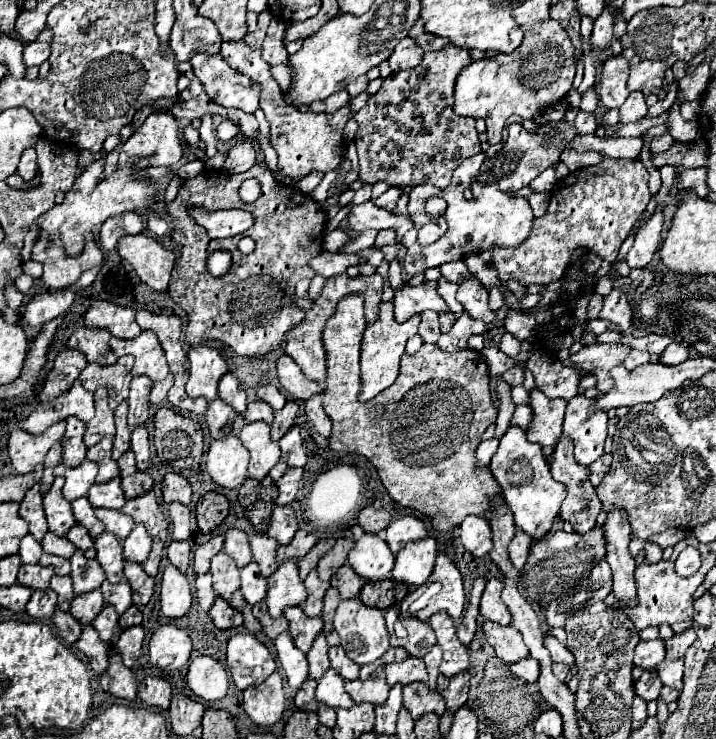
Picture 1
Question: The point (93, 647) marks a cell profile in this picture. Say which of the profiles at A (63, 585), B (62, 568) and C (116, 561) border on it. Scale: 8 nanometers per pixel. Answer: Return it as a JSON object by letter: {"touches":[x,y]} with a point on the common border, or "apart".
{"A":"apart","B":"apart","C":"apart"}

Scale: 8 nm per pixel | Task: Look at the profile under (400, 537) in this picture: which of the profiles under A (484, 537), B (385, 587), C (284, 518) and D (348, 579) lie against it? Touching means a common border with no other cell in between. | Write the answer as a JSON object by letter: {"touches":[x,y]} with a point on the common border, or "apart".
{"A":"apart","B":"apart","C":"apart","D":"apart"}

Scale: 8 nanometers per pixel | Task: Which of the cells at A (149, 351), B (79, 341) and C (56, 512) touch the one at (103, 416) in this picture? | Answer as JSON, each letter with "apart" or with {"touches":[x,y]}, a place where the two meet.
{"A":"apart","B":"apart","C":"apart"}

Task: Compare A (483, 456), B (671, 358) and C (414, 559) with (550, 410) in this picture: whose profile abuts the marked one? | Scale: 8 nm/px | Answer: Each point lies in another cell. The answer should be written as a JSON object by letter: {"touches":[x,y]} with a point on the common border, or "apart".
{"A":"apart","B":"apart","C":"apart"}

